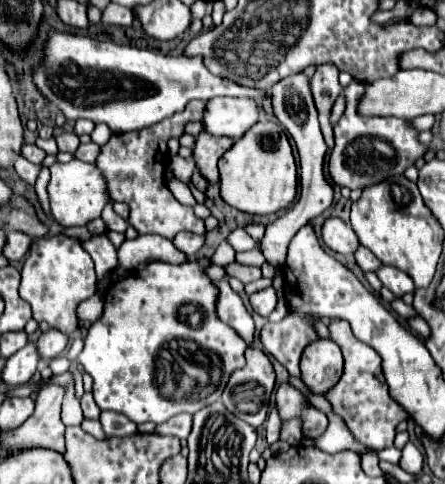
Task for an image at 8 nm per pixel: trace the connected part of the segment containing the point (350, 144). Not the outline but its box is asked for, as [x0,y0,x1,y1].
[329,80,427,190]

